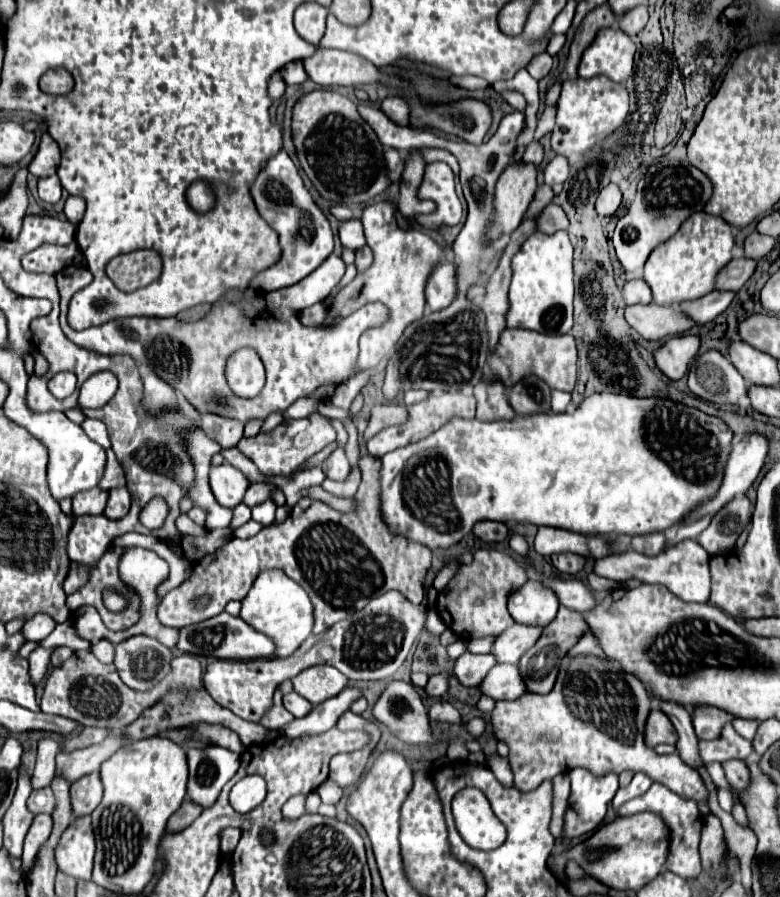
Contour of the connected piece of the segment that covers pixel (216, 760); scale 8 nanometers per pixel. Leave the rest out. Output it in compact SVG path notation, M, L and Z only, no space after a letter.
M208 746L206 750L188 750L188 798L202 806L210 808L222 786L236 774L240 766L240 754L224 750L220 746Z

